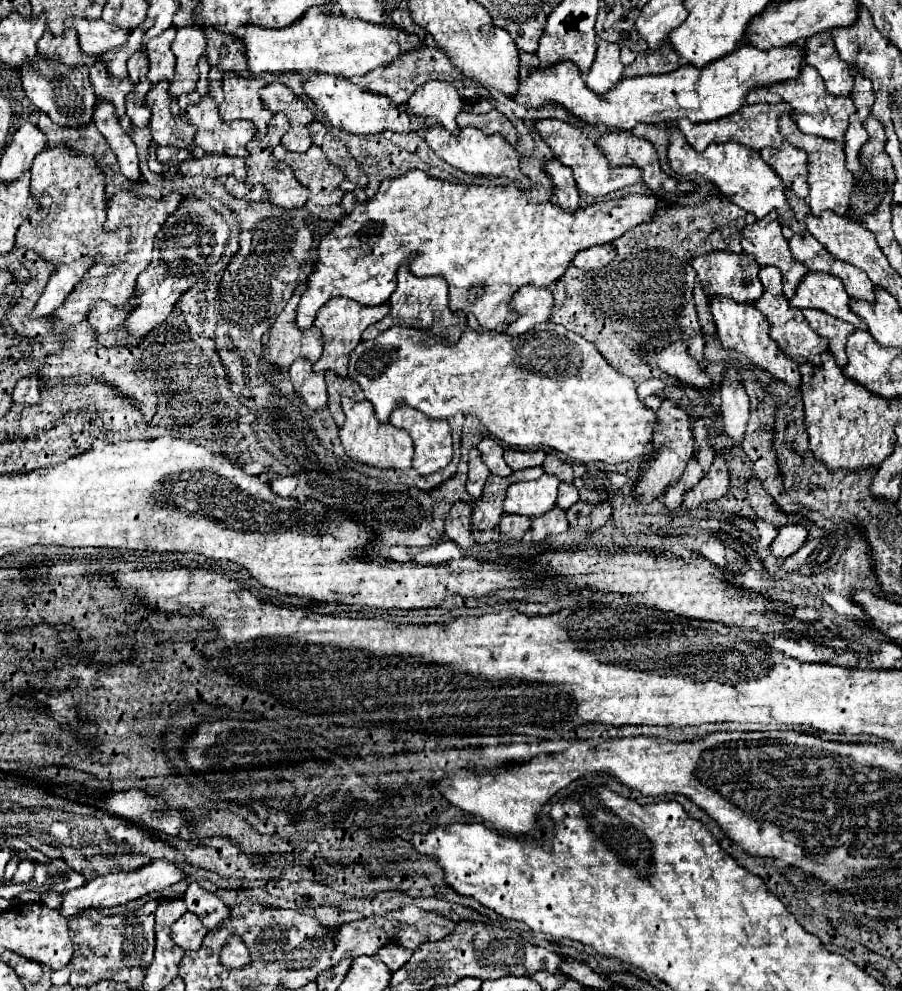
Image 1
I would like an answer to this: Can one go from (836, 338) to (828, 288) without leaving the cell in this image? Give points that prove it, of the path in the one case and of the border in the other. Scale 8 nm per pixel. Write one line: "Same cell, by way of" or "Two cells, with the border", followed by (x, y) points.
Two cells, with the border (803, 310), (810, 308), (823, 311), (836, 319), (851, 323), (855, 329)

